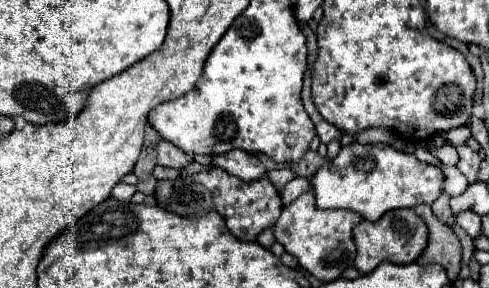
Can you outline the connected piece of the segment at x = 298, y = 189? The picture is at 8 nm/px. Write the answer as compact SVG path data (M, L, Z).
M297 176L297 178L293 178L293 180L281 190L281 200L283 200L283 204L287 206L287 204L291 204L299 194L303 194L303 192L307 192L307 190L311 190L311 180L309 180L309 178L303 178L303 176Z

